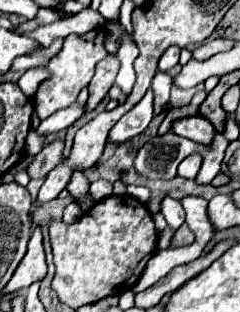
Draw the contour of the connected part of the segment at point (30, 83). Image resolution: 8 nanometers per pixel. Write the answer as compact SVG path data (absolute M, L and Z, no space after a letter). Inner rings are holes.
M27 70L17 84L19 84L19 88L27 94L27 96L35 96L35 92L37 92L37 86L45 80L45 76L49 76L47 74L47 70Z

